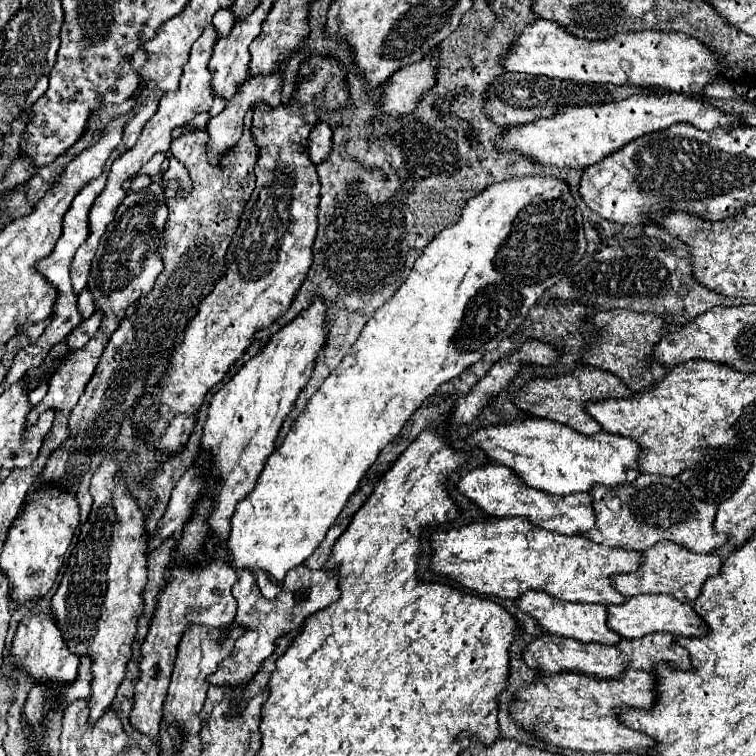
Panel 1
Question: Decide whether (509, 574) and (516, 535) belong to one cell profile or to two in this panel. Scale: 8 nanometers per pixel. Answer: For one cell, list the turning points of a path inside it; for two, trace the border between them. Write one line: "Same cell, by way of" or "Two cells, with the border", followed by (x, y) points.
Same cell, by way of (514, 569)

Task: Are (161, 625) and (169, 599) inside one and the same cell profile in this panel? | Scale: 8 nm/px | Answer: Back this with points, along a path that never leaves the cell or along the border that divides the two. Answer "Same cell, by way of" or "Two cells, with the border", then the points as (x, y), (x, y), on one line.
Same cell, by way of (163, 612)

